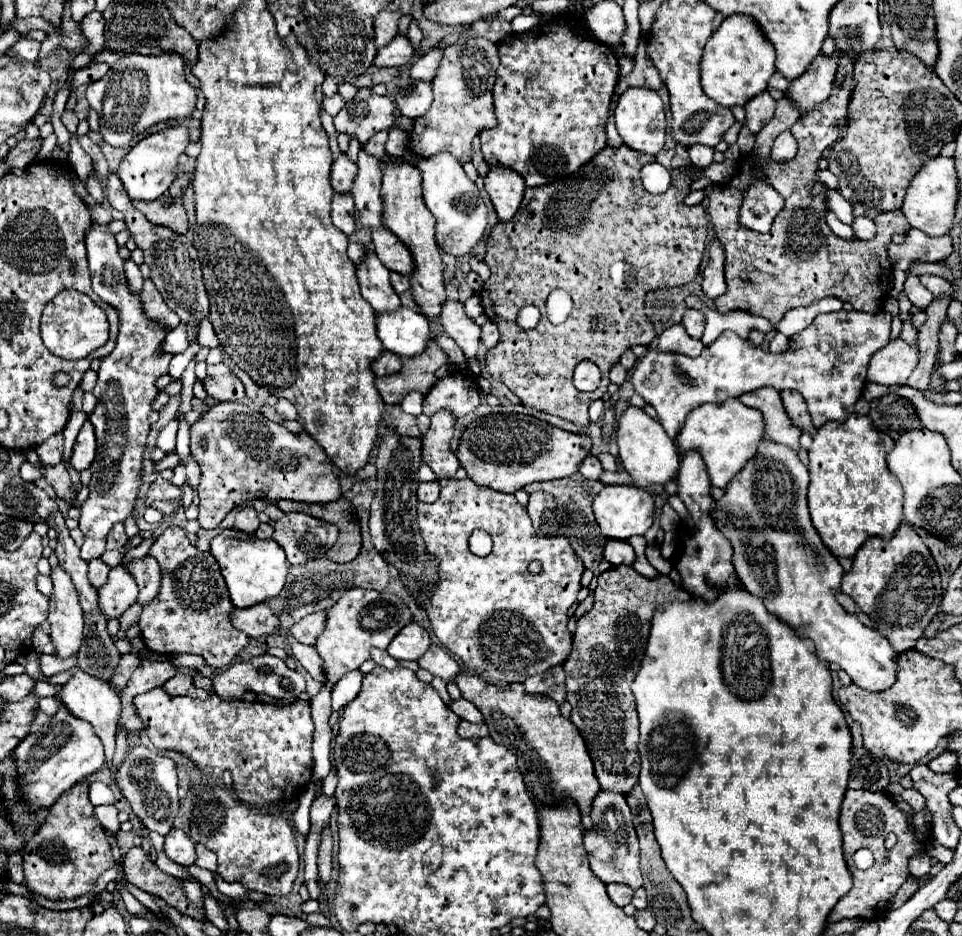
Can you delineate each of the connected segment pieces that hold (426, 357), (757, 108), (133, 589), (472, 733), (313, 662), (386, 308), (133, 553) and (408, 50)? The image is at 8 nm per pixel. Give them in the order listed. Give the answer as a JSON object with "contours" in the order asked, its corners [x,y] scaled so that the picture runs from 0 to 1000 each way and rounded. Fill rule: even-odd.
{"contours":[[[[449,368],[439,380],[420,385],[420,391],[412,400],[391,404],[391,415],[401,432],[416,432],[418,425],[426,419],[445,421],[447,415],[455,408],[451,397],[459,389],[464,389],[464,378],[455,368]]],[[[798,96],[780,105],[773,113],[778,139],[782,143],[788,143],[805,126],[805,115],[807,115],[807,107],[798,100]]],[[[131,605],[116,607],[112,613],[112,622],[102,630],[102,645],[110,656],[110,660],[123,660],[135,645],[141,643],[141,639],[143,639],[143,624]]],[[[480,769],[478,776],[476,776],[476,786],[478,788],[499,788],[499,786],[507,786],[507,776],[503,771],[501,774],[491,774],[491,771]]],[[[299,682],[299,688],[304,690],[304,699],[318,714],[318,718],[326,726],[331,726],[331,729],[337,731],[337,726],[341,726],[341,724],[337,722],[337,712],[335,712],[335,705],[333,705],[333,699],[328,697],[328,692],[326,690],[316,690],[316,688],[312,688],[306,682]]],[[[389,269],[378,274],[378,280],[372,282],[372,301],[376,318],[389,329],[389,333],[410,333],[418,329],[416,316],[410,312],[405,299],[405,288],[391,276]]],[[[161,575],[150,576],[146,582],[135,587],[135,589],[133,589],[132,592],[129,594],[127,603],[131,603],[132,600],[140,596],[150,595],[154,591],[161,577]]],[[[414,36],[414,38],[410,38],[410,43],[403,49],[393,53],[389,68],[391,71],[416,71],[418,73],[418,71],[426,68],[430,64],[430,60],[432,60],[432,53],[430,53],[428,45],[424,43],[424,38]]]]}

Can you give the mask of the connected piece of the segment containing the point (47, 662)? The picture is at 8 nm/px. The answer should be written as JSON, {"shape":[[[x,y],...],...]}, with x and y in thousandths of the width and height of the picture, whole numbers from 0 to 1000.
{"shape":[[[44,699],[42,702],[42,716],[46,722],[53,723],[72,716],[79,712],[80,708],[81,703],[79,700],[76,700],[69,705],[62,705],[54,700]]]}

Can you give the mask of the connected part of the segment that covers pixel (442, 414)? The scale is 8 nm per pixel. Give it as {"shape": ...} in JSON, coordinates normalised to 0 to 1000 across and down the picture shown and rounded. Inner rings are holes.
{"shape":[[[457,438],[449,444],[447,459],[439,470],[439,487],[441,494],[451,502],[455,511],[472,511],[478,500],[474,485],[468,481],[466,472],[472,464],[474,447],[466,438]]]}

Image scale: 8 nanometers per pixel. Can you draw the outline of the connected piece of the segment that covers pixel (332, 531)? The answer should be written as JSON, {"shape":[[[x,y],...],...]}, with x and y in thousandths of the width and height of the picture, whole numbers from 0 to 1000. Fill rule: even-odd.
{"shape":[[[297,547],[287,556],[283,573],[283,577],[295,585],[301,603],[316,603],[320,598],[335,596],[349,575],[351,564],[347,560],[312,547]]]}

